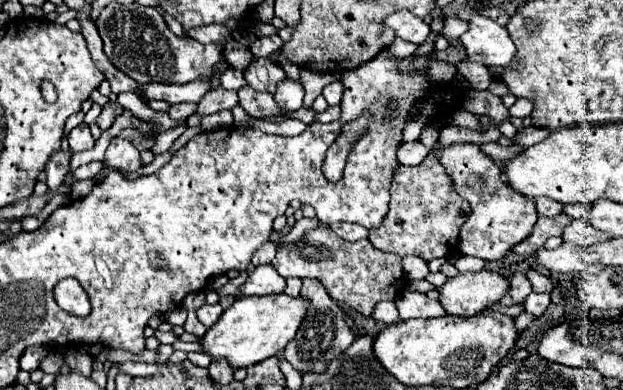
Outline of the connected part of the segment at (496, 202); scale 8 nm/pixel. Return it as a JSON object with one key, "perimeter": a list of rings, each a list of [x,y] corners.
{"perimeter":[[[437,143],[433,147],[433,153],[441,161],[445,173],[453,179],[453,189],[471,205],[471,215],[463,223],[459,233],[459,249],[463,255],[479,257],[485,261],[499,261],[511,247],[531,235],[537,221],[535,203],[529,197],[513,191],[513,187],[503,181],[501,169],[491,157],[481,151],[479,145],[453,143],[443,147],[441,143]]]}

